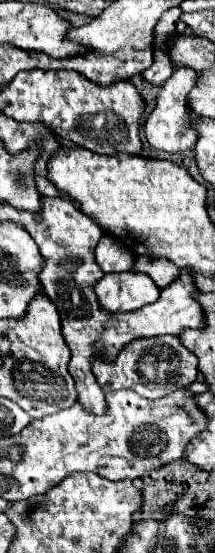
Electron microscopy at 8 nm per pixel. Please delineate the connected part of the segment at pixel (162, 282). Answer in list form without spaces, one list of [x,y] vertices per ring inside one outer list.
[[[137,257],[133,271],[143,271],[143,273],[151,275],[153,281],[161,289],[165,289],[179,273],[177,265],[171,265],[171,261],[159,261],[159,259],[153,259],[153,257]]]

